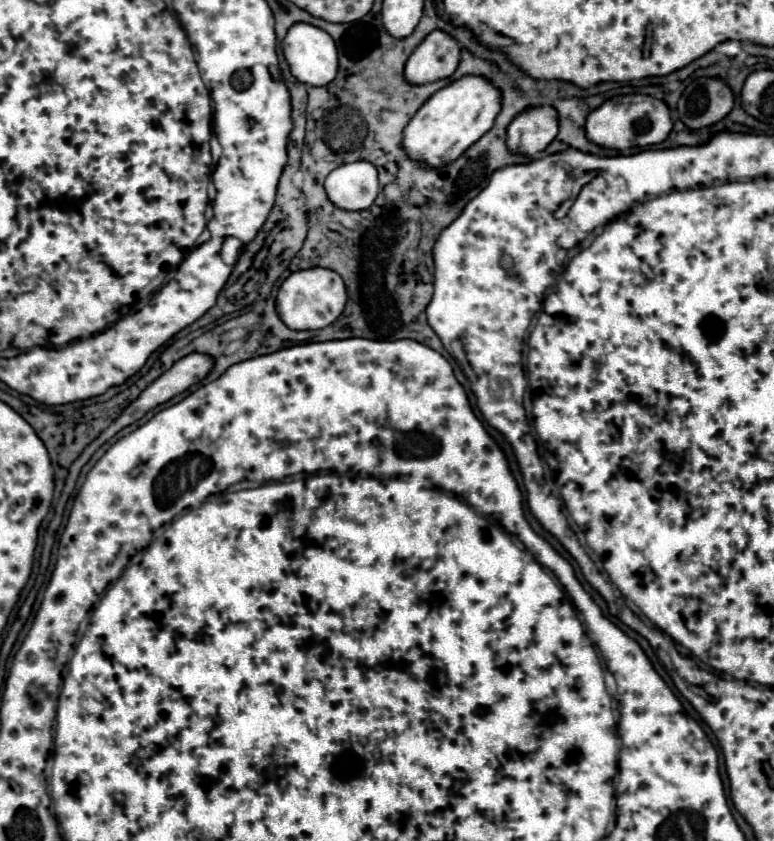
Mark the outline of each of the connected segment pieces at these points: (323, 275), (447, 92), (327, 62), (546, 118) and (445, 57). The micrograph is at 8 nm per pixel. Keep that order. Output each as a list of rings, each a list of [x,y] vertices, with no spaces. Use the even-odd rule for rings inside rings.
[[[322,267],[296,271],[280,287],[276,311],[290,329],[324,329],[328,327],[346,305],[346,287],[338,273]]]
[[[462,77],[434,93],[404,127],[404,153],[426,167],[446,167],[456,161],[494,123],[500,111],[500,91],[482,77]]]
[[[294,23],[288,33],[286,33],[286,39],[282,41],[282,51],[284,51],[284,57],[290,65],[290,73],[304,85],[310,85],[310,87],[324,87],[328,85],[334,77],[336,77],[336,71],[338,71],[338,53],[336,53],[336,45],[334,45],[334,39],[314,27],[314,25],[308,25],[308,23]]]
[[[534,107],[520,113],[508,127],[508,151],[536,155],[544,151],[558,133],[558,113],[552,107]]]
[[[444,31],[430,33],[406,61],[404,77],[412,85],[434,83],[450,77],[460,61],[458,43]]]

